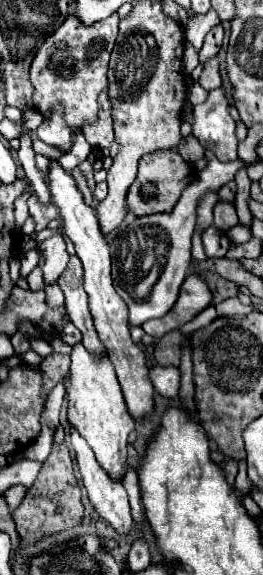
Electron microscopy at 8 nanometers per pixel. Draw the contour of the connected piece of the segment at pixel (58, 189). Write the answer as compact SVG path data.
M52 160L50 164L50 194L52 194L52 202L58 206L60 210L60 218L62 218L62 228L64 234L74 242L76 246L76 254L82 260L84 266L84 290L88 294L88 306L90 306L90 314L96 326L96 332L106 348L106 354L110 358L110 362L114 364L118 382L122 386L124 392L124 400L128 404L128 410L134 418L140 418L144 414L148 414L154 408L154 400L152 400L152 392L154 386L150 382L148 376L148 366L144 360L142 350L132 342L130 338L130 326L128 326L128 308L126 302L118 296L118 292L112 286L112 278L110 278L110 246L106 242L106 238L100 232L100 224L96 218L96 212L92 206L86 206L86 202L82 200L82 194L78 192L74 178L62 170L62 166Z

